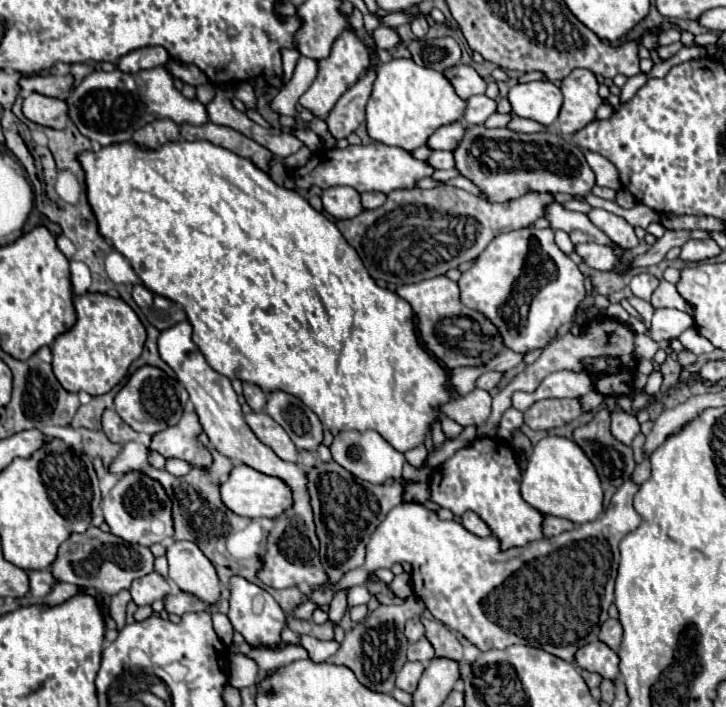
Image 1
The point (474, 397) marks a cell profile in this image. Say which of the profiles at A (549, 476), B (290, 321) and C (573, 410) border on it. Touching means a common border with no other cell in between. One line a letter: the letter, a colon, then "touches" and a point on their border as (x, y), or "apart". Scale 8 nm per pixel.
A: apart
B: touches (443, 403)
C: apart

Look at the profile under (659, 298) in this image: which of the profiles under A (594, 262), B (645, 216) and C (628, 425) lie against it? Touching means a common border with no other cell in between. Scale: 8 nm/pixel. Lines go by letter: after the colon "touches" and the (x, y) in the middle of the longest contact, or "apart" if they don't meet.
A: apart
B: apart
C: apart

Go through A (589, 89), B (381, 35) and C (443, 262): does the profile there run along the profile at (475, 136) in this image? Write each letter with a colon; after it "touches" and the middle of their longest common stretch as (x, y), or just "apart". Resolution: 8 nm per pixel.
A: touches (564, 134)
B: apart
C: touches (518, 197)

